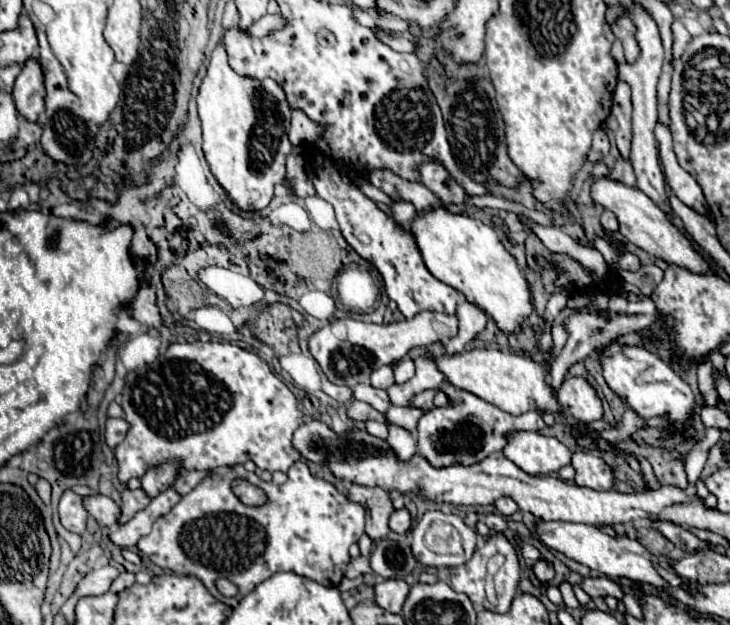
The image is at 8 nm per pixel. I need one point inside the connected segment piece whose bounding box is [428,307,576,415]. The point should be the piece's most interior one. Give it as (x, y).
(516, 384)

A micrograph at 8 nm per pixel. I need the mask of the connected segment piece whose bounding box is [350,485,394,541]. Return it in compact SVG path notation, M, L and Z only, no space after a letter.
M350 485L350 499L360 503L364 509L368 509L368 523L366 533L378 541L384 539L390 533L388 519L394 511L390 493L380 487L364 487L364 485Z

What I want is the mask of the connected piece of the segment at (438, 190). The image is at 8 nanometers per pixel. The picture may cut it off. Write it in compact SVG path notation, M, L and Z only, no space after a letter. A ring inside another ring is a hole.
M428 161L420 165L420 173L422 183L432 189L446 205L464 205L464 201L468 199L466 191L450 177L450 173L442 165Z

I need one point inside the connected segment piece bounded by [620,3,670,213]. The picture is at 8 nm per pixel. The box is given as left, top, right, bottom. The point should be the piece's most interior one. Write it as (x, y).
(642, 75)

